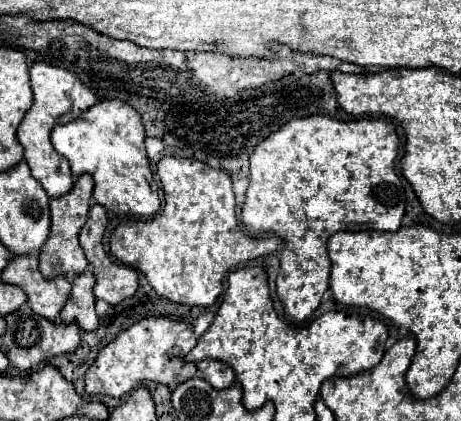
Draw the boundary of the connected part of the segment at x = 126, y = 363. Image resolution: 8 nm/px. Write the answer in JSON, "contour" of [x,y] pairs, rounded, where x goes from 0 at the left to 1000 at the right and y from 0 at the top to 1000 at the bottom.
{"contour":[[[328,751],[293,765],[271,789],[262,789],[245,812],[236,812],[215,841],[210,855],[184,884],[184,931],[189,936],[232,936],[245,945],[262,945],[284,931],[315,903],[349,907],[380,926],[393,907],[410,898],[440,898],[462,922],[497,922],[510,907],[510,884],[497,865],[479,855],[440,855],[440,860],[406,860],[406,836],[423,822],[419,774],[393,760],[371,760],[358,751]]]}

